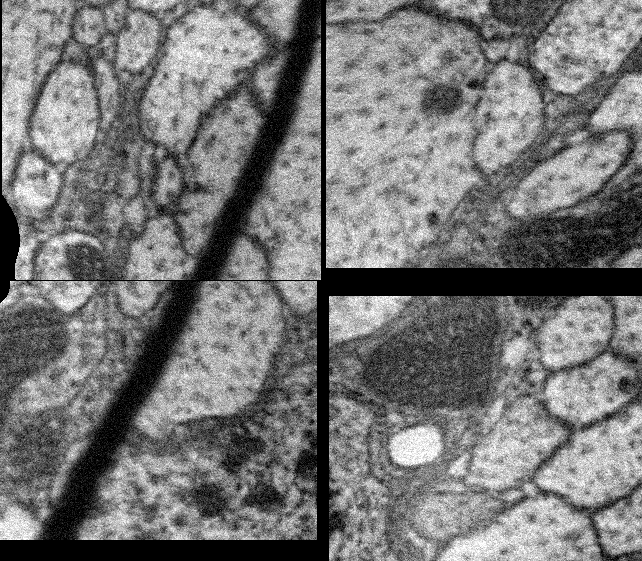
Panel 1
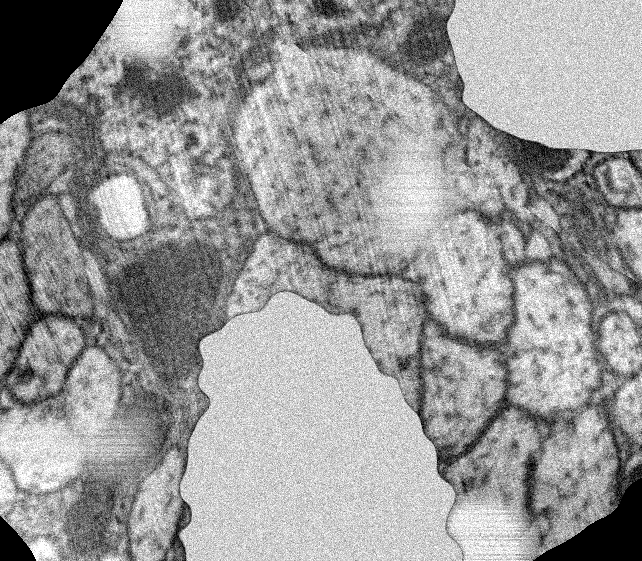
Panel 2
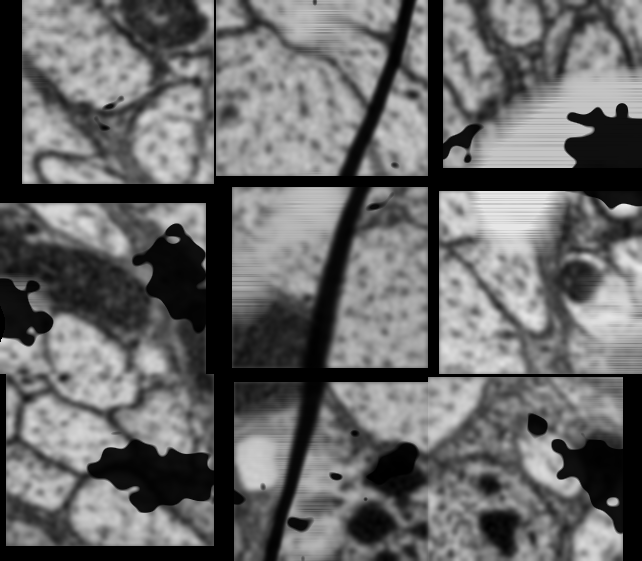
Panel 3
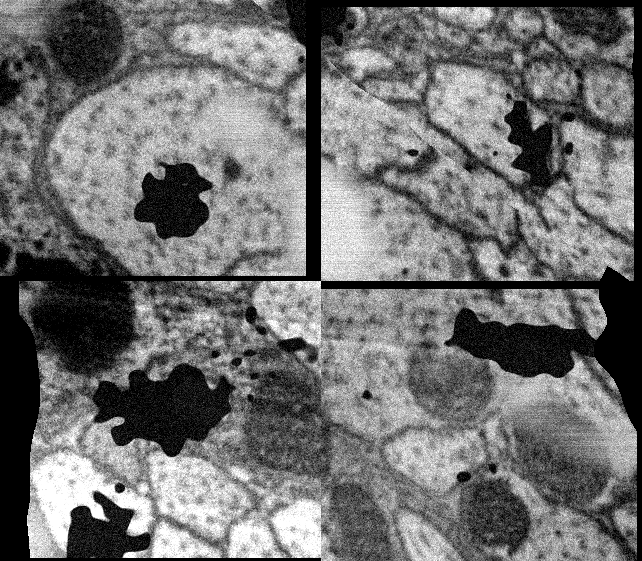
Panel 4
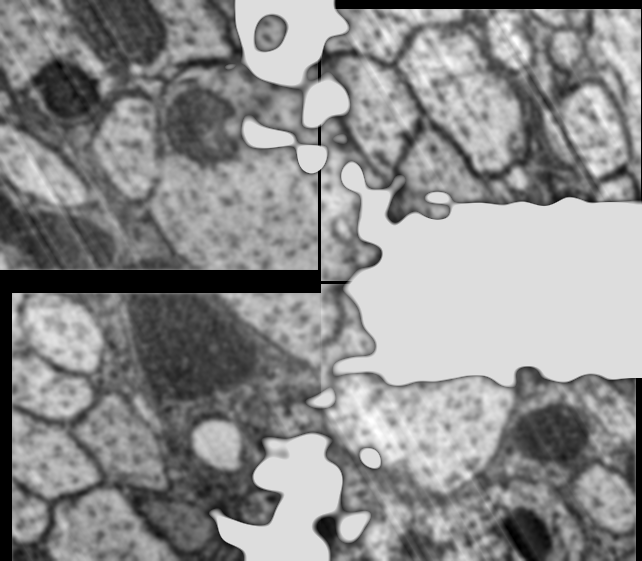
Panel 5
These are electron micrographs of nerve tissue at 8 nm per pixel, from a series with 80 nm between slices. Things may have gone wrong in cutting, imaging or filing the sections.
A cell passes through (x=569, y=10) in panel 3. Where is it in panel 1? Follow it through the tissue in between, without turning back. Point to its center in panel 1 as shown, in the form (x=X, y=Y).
(x=104, y=74)

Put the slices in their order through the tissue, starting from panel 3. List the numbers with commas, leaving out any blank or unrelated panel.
3, 1, 2, 5, 4

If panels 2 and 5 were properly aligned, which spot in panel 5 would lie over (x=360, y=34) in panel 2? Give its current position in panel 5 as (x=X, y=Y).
(x=495, y=473)

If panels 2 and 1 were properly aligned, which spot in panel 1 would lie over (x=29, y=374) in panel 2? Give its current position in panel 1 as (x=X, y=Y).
(x=623, y=381)

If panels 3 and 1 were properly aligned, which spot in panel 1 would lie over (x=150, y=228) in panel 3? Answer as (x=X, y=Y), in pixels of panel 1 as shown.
(x=477, y=185)

